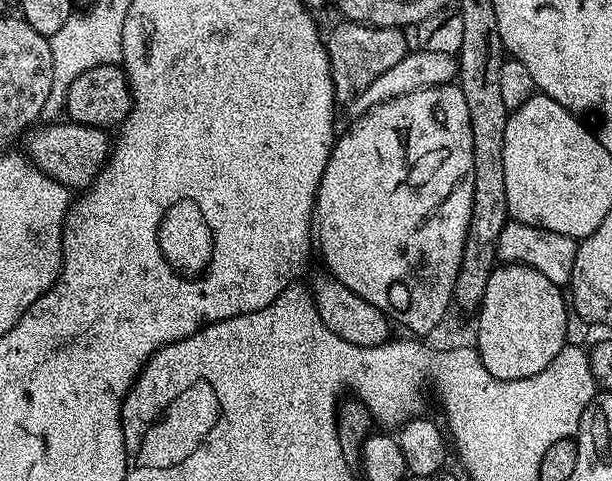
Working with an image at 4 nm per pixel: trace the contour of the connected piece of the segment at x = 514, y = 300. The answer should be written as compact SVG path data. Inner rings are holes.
M495 265L488 276L488 288L484 288L482 305L476 311L476 349L484 368L500 380L524 380L536 376L536 372L544 372L567 345L566 310L568 314L563 287L552 284L540 272L527 266Z

